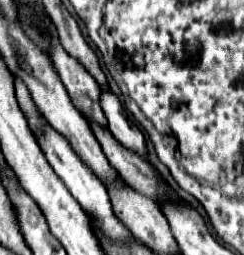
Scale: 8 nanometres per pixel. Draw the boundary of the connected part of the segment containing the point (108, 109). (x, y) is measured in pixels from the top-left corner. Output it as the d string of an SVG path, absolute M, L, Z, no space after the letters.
M107 91L101 95L101 107L105 109L105 117L109 121L109 131L113 133L113 137L121 145L125 145L125 149L129 149L145 159L147 157L145 135L141 133L137 123L127 115L127 111L119 103L119 99L111 91Z

